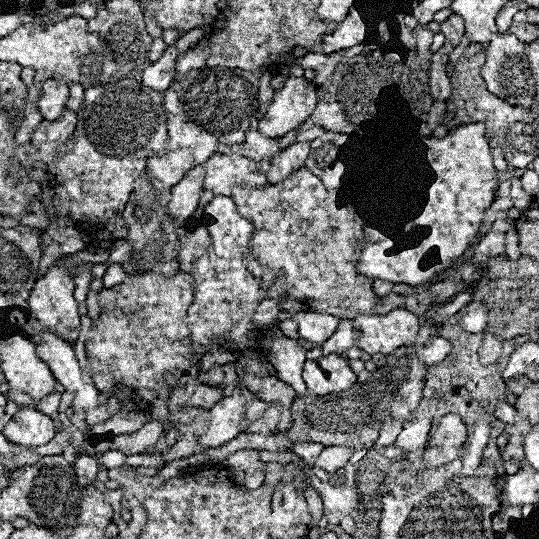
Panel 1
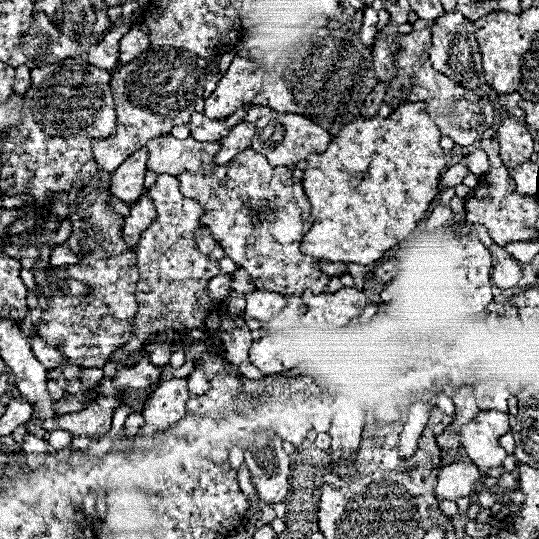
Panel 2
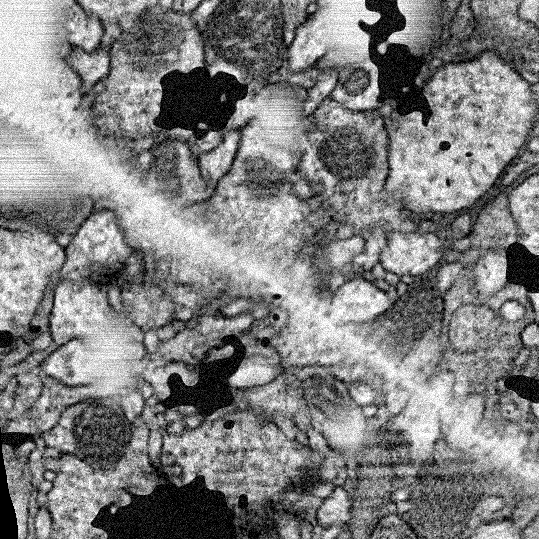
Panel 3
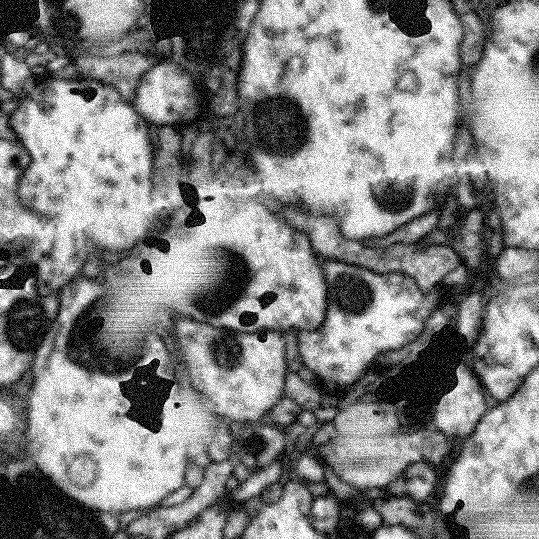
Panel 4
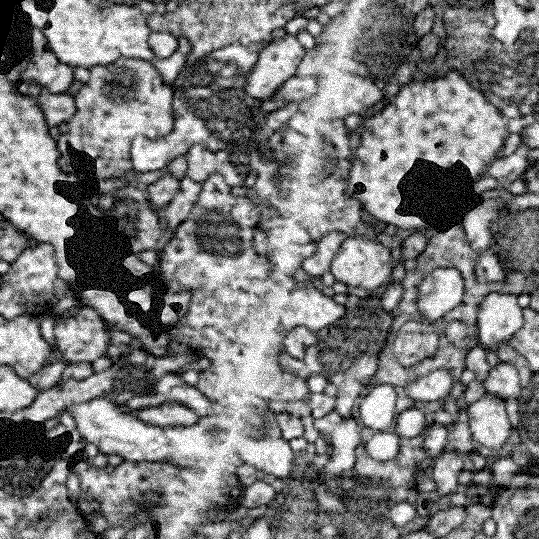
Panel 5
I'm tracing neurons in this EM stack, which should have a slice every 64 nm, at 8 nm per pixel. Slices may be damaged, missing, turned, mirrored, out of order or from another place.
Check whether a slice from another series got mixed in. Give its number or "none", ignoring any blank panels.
4

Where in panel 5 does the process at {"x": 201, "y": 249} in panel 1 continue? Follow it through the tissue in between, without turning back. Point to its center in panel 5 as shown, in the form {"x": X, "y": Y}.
{"x": 172, "y": 215}

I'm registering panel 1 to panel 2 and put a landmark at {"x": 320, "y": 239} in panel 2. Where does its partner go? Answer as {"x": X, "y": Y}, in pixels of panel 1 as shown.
{"x": 373, "y": 260}

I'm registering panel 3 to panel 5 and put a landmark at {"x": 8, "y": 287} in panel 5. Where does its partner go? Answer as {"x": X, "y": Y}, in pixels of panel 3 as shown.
{"x": 72, "y": 260}

